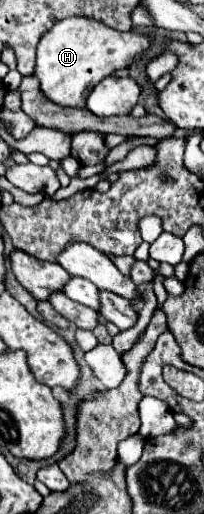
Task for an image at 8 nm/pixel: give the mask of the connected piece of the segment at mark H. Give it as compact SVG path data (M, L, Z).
M69 17L59 21L37 45L35 77L41 81L41 91L53 103L63 107L85 107L85 101L101 79L117 69L129 67L137 57L151 47L147 35L135 31L117 31L91 17Z

